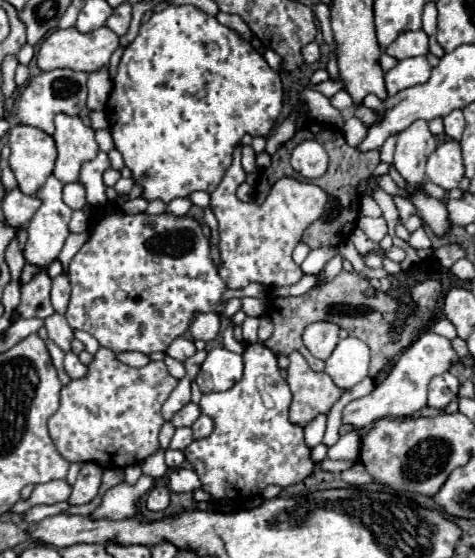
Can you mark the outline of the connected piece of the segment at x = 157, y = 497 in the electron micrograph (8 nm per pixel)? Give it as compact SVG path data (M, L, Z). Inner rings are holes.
M153 486L145 504L149 510L159 512L165 510L169 506L169 488L167 486Z

